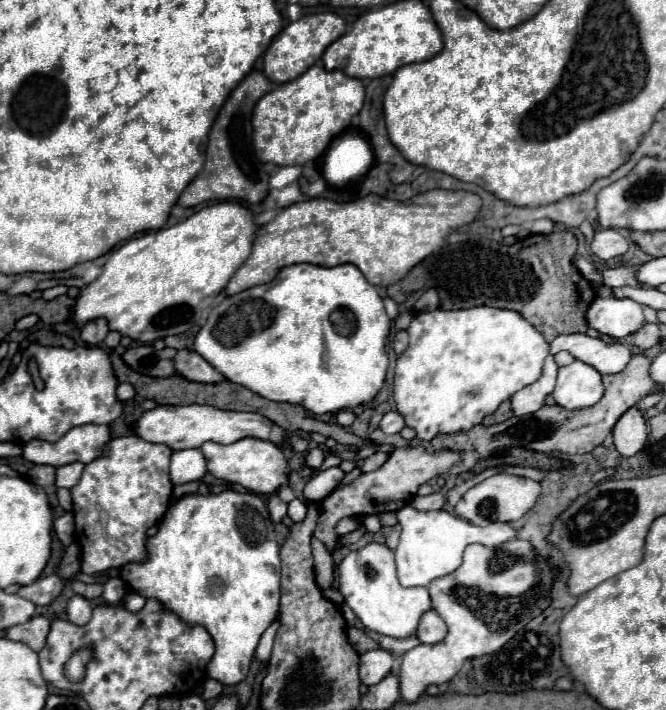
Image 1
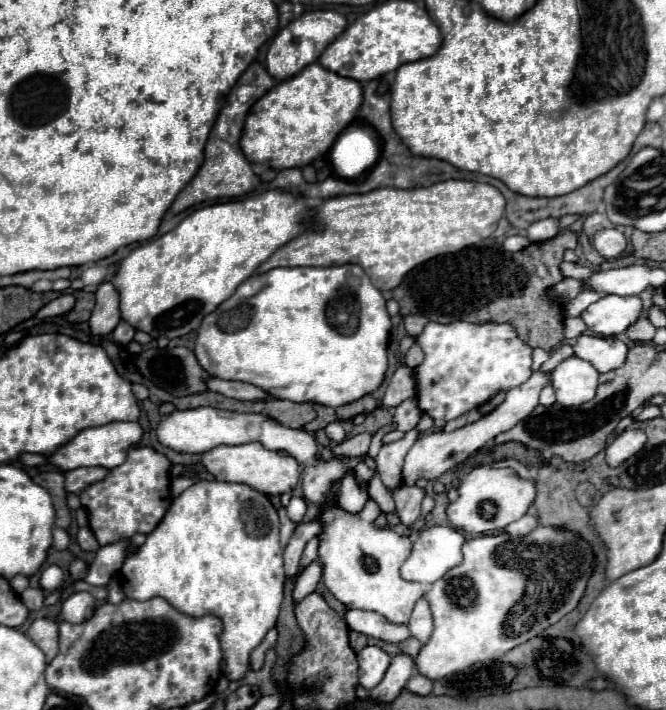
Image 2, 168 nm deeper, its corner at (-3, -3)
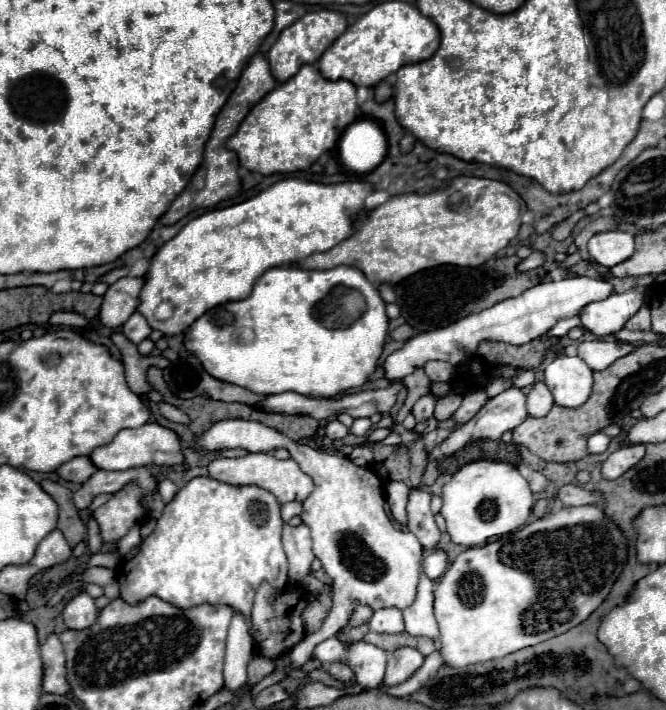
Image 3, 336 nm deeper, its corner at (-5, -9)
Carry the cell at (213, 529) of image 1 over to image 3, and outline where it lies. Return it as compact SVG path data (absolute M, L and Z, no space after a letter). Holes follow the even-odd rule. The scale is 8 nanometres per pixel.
M198 476L198 478L192 478L186 486L182 486L174 498L164 506L164 512L162 516L156 520L156 526L154 526L154 532L142 540L140 544L140 550L138 554L132 558L132 560L126 560L120 564L120 568L116 570L116 578L118 578L118 584L120 584L120 598L126 600L128 604L138 604L140 600L146 600L148 596L158 596L170 604L176 604L178 608L192 608L196 604L228 604L232 606L234 610L238 610L240 614L246 616L246 620L250 622L250 610L252 610L252 604L254 604L254 596L256 596L256 588L266 580L270 582L276 590L282 590L286 580L288 580L288 562L286 562L286 554L284 554L284 548L282 548L282 518L280 518L280 504L276 500L276 496L260 486L232 486L232 484L224 484L216 478L210 478L210 476Z

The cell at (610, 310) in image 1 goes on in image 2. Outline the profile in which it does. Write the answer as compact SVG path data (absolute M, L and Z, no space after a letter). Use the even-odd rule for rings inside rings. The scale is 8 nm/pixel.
M604 296L586 308L586 326L598 336L616 336L626 332L642 316L638 296Z

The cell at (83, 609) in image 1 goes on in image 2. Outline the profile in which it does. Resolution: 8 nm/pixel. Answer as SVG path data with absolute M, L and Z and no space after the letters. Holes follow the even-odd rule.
M76 592L62 604L62 618L70 624L80 624L92 616L96 600L88 592Z

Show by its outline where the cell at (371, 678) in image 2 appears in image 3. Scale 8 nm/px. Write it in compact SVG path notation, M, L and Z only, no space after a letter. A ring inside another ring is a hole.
M336 636L318 644L314 648L314 656L322 664L332 664L332 662L348 664L356 676L356 682L366 690L378 688L382 684L386 662L388 662L386 650L368 644L364 640L342 642Z

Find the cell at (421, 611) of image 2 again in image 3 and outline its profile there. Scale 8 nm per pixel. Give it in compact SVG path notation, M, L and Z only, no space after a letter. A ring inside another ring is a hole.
M420 574L418 590L414 602L402 610L404 614L404 628L412 636L428 636L428 638L438 638L438 624L434 618L434 582L426 576Z

